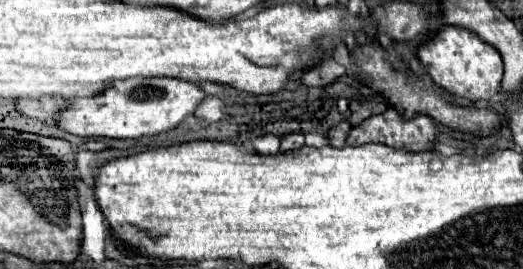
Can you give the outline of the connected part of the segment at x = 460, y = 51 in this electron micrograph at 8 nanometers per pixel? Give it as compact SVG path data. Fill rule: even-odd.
M454 25L442 27L438 35L434 35L434 39L418 47L418 59L420 63L424 59L424 69L432 77L432 81L456 97L464 97L468 101L488 101L492 99L492 95L502 91L500 83L504 66L500 53L468 29L460 29Z

